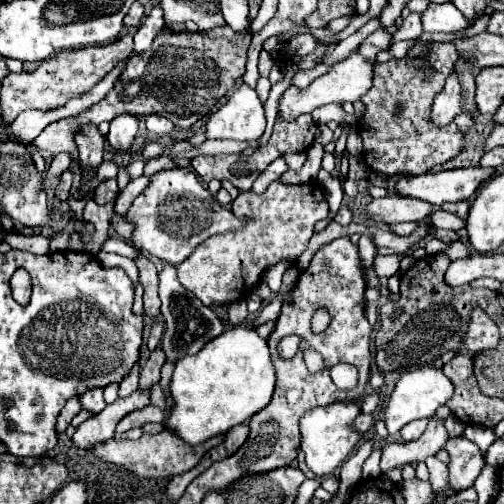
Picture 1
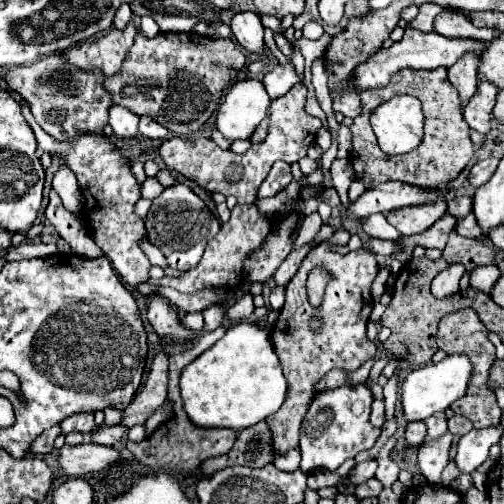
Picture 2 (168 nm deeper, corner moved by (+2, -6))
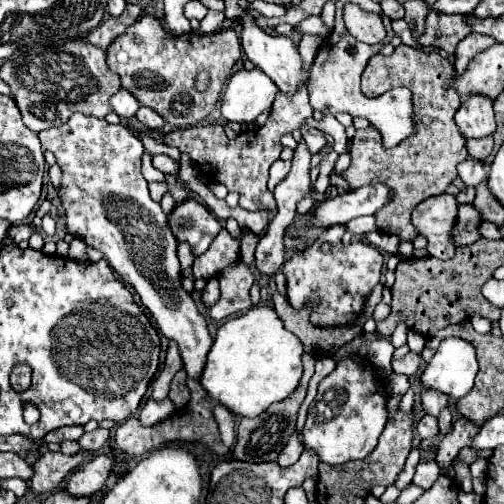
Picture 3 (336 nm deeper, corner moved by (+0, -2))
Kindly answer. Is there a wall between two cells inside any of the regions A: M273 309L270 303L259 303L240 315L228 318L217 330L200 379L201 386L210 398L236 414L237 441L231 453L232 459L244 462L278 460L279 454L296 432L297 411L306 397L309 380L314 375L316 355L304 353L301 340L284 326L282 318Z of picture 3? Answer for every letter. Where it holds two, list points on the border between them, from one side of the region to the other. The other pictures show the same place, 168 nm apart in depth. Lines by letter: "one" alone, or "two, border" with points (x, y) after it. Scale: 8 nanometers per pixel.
A: two, border (304, 353), (301, 357), (303, 371), (298, 386), (291, 393), (254, 417), (237, 419)

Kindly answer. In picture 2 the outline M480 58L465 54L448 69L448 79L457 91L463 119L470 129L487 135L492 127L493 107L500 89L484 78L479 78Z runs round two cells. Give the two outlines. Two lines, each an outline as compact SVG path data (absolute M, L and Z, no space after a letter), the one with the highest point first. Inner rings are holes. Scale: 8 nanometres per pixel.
M470 53L448 69L448 79L458 93L461 109L469 104L469 99L477 92L479 63L480 58Z
M479 78L477 92L469 99L469 104L462 108L463 119L470 129L487 135L492 127L493 107L500 89L484 78Z

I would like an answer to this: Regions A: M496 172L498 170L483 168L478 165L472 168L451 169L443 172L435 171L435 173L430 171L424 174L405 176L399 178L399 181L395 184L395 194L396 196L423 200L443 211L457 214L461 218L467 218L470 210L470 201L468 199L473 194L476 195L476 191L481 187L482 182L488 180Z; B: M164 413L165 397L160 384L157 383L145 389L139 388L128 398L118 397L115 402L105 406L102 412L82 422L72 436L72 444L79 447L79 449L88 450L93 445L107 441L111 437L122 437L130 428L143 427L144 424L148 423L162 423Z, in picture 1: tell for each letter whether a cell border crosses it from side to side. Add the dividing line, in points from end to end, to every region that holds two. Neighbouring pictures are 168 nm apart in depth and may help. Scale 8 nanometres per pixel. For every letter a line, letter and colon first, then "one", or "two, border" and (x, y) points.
A: two, border (467, 200), (460, 199), (458, 201), (445, 202), (439, 208)
B: two, border (152, 386), (149, 403), (126, 415), (116, 425), (113, 432), (115, 435)

